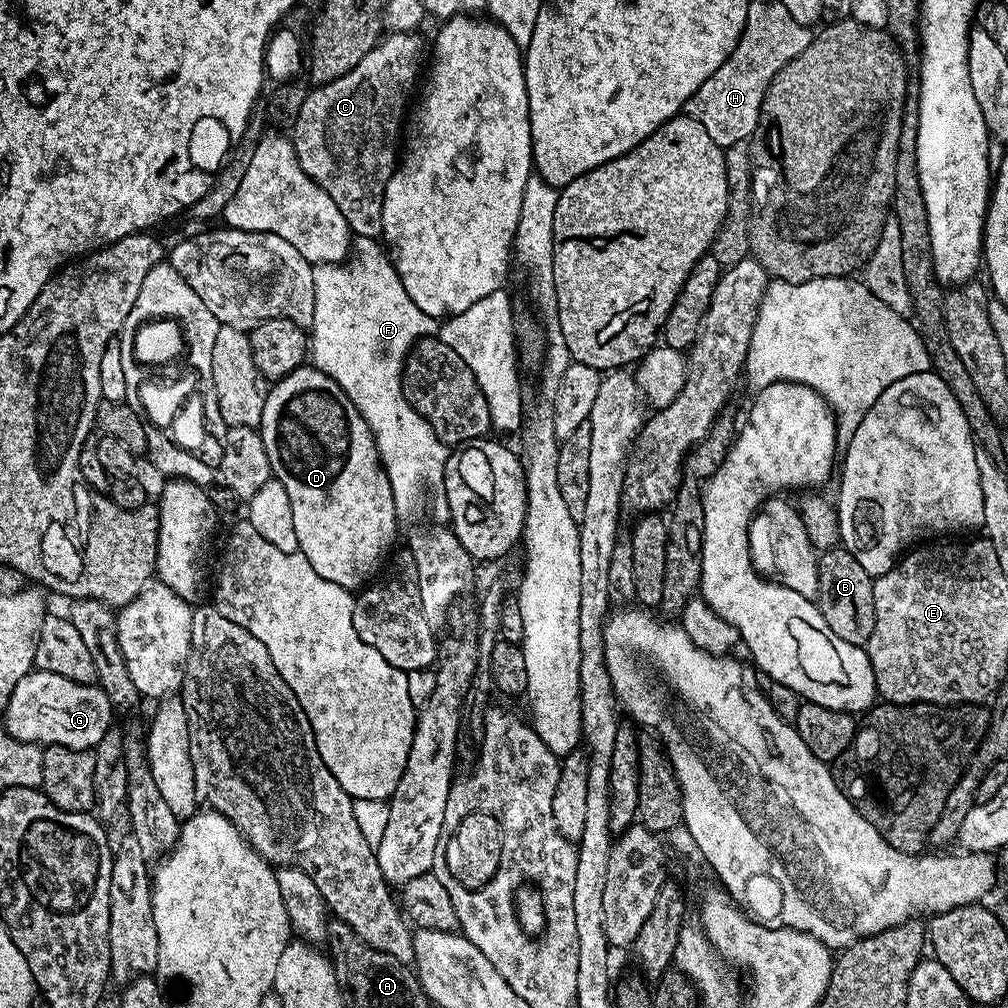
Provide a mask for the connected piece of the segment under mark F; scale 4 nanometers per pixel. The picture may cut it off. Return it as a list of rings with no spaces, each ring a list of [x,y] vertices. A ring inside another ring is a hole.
[[[361,236],[355,241],[354,259],[347,266],[318,264],[313,267],[312,272],[314,320],[310,327],[311,363],[330,378],[334,378],[334,382],[342,386],[344,393],[366,418],[376,439],[380,463],[392,487],[397,521],[418,520],[423,516],[424,507],[428,504],[428,487],[431,484],[445,483],[446,469],[450,464],[450,448],[439,440],[426,418],[418,414],[406,400],[402,374],[406,357],[416,343],[426,336],[437,335],[437,317],[414,306],[414,298],[406,294],[406,286],[402,286],[402,278],[397,274],[396,266],[392,263],[385,245],[371,236]]]

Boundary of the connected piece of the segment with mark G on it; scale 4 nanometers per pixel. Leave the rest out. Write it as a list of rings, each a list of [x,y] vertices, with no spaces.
[[[32,670],[28,675],[24,676],[21,681],[14,686],[13,693],[10,694],[8,706],[2,713],[4,719],[3,727],[6,729],[8,735],[14,737],[16,740],[21,740],[23,744],[39,744],[47,746],[49,744],[57,744],[58,746],[66,746],[67,748],[82,748],[85,750],[95,749],[96,743],[107,734],[110,725],[113,723],[112,716],[114,716],[114,709],[111,702],[108,701],[108,696],[103,689],[95,683],[79,684],[70,678],[62,678],[62,674],[50,674],[49,672],[42,672],[39,670]]]

